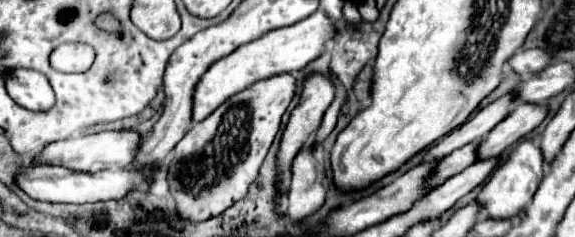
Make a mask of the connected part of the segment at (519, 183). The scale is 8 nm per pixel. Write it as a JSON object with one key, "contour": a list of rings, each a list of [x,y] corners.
{"contour":[[[524,140],[510,152],[510,156],[498,166],[498,170],[494,170],[494,174],[484,184],[482,192],[476,196],[476,202],[482,206],[482,210],[488,214],[488,218],[494,218],[494,220],[516,218],[532,202],[532,196],[538,190],[542,176],[544,176],[542,152],[534,142]]]}

